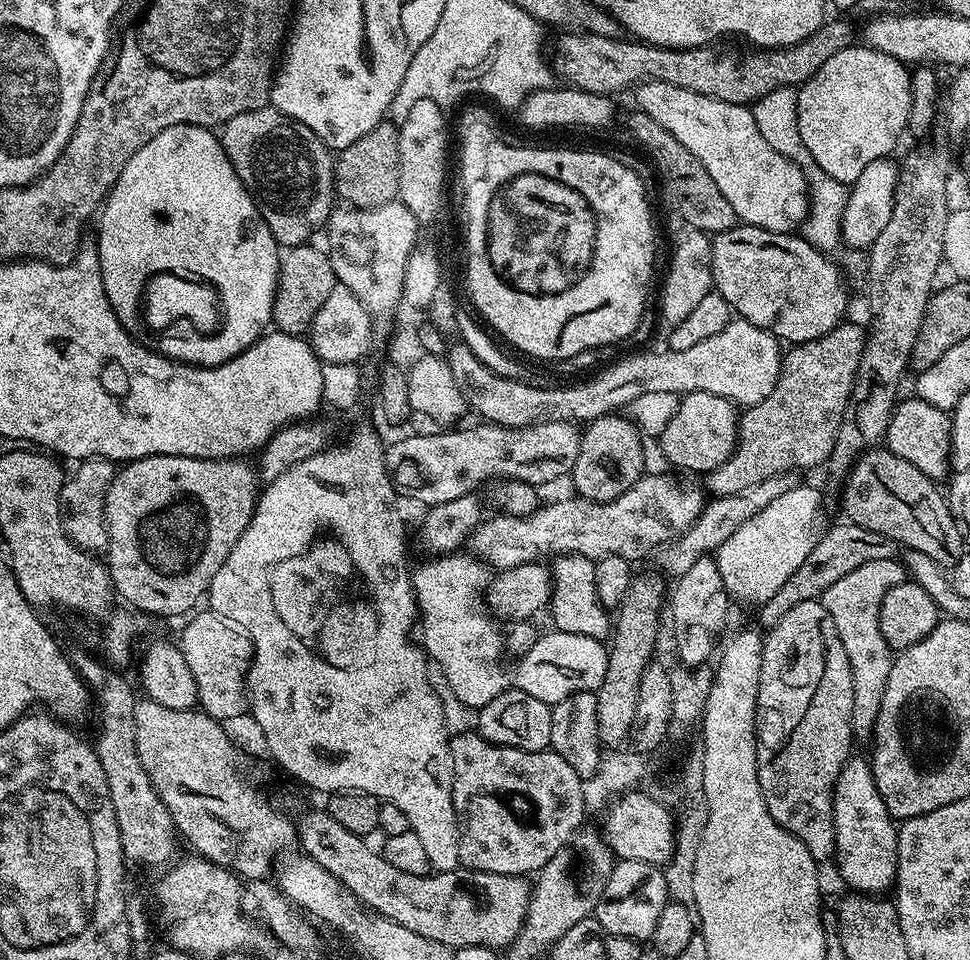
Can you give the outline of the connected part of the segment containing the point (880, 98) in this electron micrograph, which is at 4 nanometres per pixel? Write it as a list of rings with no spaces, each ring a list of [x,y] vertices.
[[[853,43],[851,48],[838,50],[834,58],[822,62],[818,70],[805,84],[799,85],[796,94],[796,117],[798,118],[798,134],[805,153],[830,178],[842,182],[846,186],[854,184],[870,162],[875,159],[891,157],[900,135],[905,135],[910,114],[910,72],[903,63],[880,53],[863,43]]]

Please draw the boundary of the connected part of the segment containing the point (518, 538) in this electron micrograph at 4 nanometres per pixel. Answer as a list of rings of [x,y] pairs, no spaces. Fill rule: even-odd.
[[[645,474],[626,494],[618,494],[610,502],[583,500],[572,494],[569,500],[537,507],[529,516],[499,514],[493,520],[485,518],[468,536],[466,548],[496,570],[531,564],[552,551],[589,556],[594,561],[604,556],[621,556],[637,562],[643,556],[651,557],[660,545],[680,536],[695,522],[706,503],[705,493],[701,492],[668,476]]]

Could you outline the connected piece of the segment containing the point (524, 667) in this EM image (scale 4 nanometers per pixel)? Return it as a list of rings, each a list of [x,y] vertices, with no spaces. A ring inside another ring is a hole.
[[[549,631],[549,636],[541,635],[535,646],[515,661],[515,687],[526,694],[534,694],[549,706],[570,698],[575,692],[590,692],[600,687],[602,678],[606,678],[608,648],[603,643],[582,634],[566,634]]]

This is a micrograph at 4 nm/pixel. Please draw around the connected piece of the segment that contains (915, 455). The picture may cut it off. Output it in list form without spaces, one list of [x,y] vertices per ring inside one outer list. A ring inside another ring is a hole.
[[[919,398],[912,400],[901,399],[892,410],[892,417],[888,419],[888,432],[883,438],[887,451],[898,454],[898,458],[906,458],[910,466],[918,466],[922,474],[926,474],[932,480],[943,481],[944,475],[947,477],[950,472],[950,445],[952,443],[952,418],[943,408],[930,406],[930,402]]]

